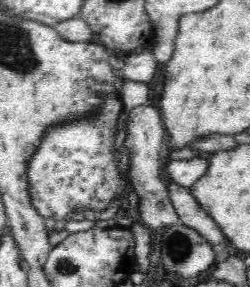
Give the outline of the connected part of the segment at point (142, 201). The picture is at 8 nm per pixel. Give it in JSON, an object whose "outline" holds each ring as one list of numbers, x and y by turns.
{"outline":[[151,103,136,105,131,108,126,121,126,139,124,146,129,156,128,178,138,195,138,211,142,218,142,225,151,231,158,231,167,226,179,223,180,219,174,210,167,183,162,177,160,150,164,143,165,129,160,111]]}

